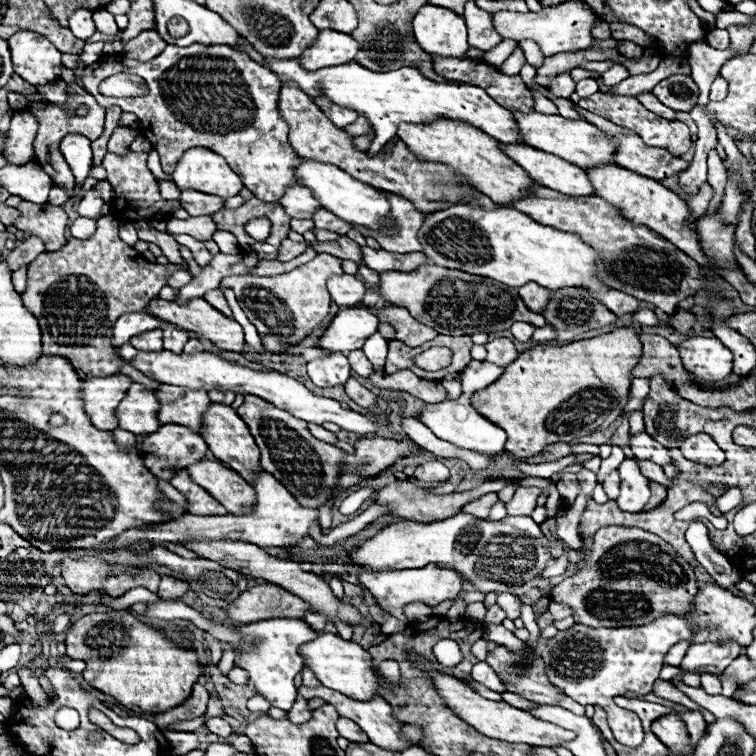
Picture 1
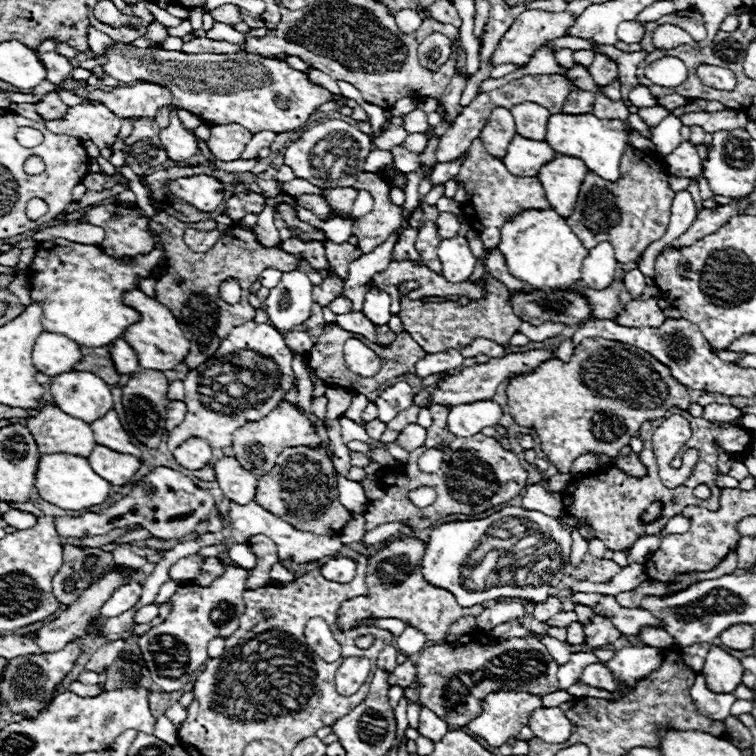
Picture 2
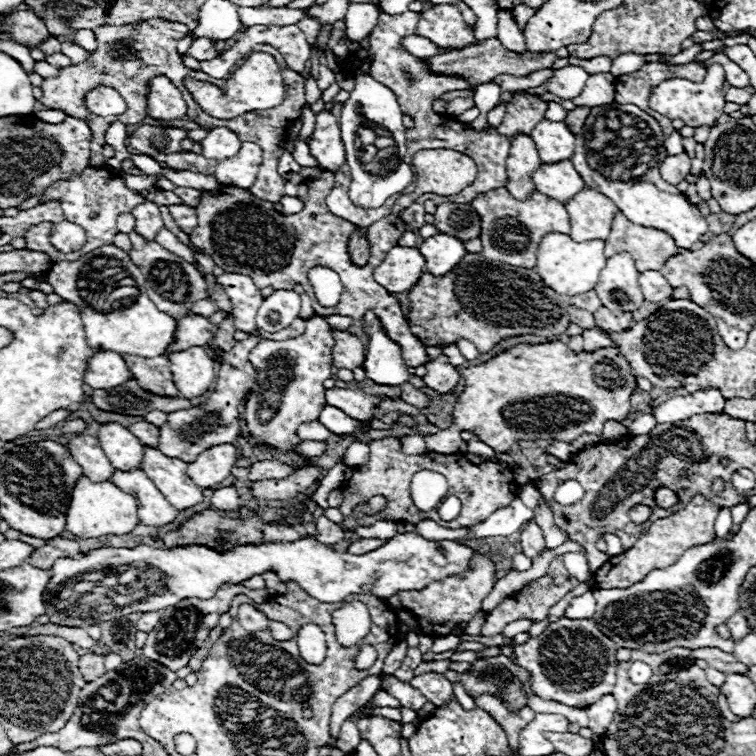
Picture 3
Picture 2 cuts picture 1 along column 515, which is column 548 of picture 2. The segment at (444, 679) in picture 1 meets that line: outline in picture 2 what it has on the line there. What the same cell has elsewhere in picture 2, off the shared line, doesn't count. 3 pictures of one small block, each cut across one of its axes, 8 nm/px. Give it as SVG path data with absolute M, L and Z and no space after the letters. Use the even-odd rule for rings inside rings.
M536 708L528 718L528 726L536 738L548 744L562 744L572 734L572 724L560 708Z

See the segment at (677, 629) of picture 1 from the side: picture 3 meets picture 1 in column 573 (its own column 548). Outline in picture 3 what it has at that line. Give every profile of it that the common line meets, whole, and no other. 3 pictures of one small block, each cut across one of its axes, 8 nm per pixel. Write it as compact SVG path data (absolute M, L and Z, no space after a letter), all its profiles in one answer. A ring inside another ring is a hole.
M560 618L552 622L540 636L516 646L518 664L532 676L532 690L540 698L556 700L566 706L586 708L602 696L612 694L616 682L616 644L604 636L592 620Z

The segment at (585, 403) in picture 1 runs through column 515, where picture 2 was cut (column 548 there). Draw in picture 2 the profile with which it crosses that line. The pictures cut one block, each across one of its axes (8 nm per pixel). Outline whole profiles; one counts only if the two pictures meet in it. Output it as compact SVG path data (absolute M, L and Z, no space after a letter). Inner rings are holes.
M584 340L574 350L574 356L570 362L560 362L558 358L552 358L544 362L536 372L526 376L512 376L506 386L508 394L508 408L518 426L534 428L542 442L542 452L548 456L548 460L558 468L558 472L568 474L572 462L580 454L598 452L616 456L622 446L630 442L630 438L638 436L638 428L652 418L664 418L668 408L678 406L682 410L688 410L690 406L690 394L688 388L684 388L674 376L670 374L670 368L662 362L658 362L652 354L632 348L630 344L616 344L616 340ZM594 392L602 398L612 398L616 402L594 402Z

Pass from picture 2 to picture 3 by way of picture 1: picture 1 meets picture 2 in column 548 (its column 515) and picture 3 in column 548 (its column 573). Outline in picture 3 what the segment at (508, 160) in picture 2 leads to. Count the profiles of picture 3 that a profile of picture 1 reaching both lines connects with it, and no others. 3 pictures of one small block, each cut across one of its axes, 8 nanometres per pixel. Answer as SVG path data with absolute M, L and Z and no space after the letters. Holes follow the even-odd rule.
M562 160L556 164L540 164L536 174L532 174L532 182L538 192L560 202L566 202L584 188L580 174L572 168L570 160Z

